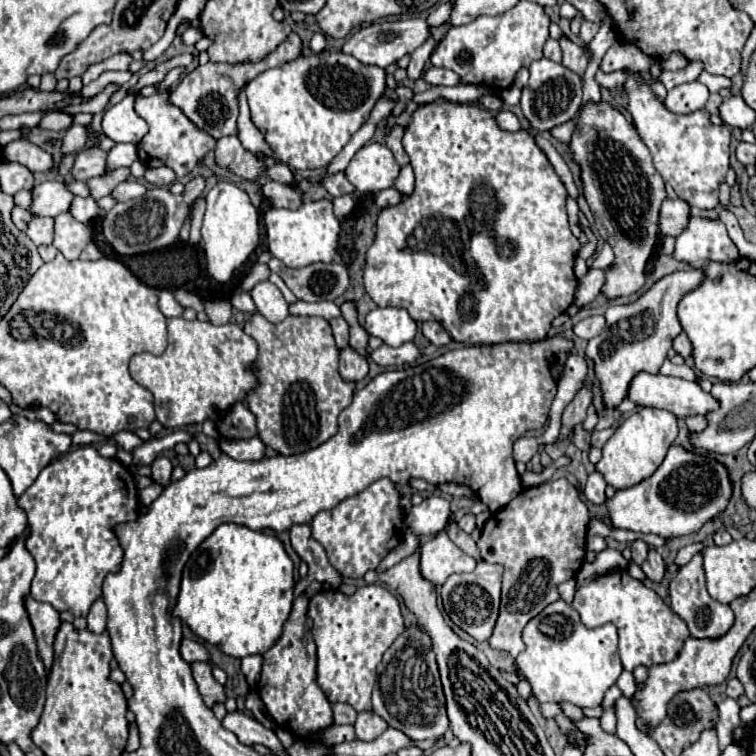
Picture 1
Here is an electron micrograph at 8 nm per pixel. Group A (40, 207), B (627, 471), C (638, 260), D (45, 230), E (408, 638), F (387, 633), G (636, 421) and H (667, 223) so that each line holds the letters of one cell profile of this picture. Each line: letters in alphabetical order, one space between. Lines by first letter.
A
B G
C
D
E
F
H

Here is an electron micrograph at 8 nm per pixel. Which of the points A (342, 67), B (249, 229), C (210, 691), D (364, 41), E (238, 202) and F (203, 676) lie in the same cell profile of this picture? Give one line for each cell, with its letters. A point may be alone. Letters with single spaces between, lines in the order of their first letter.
A
B E
C F
D

